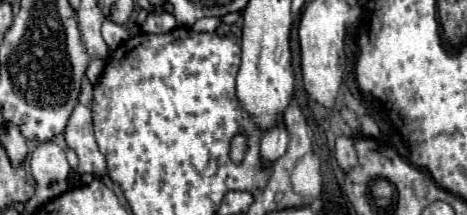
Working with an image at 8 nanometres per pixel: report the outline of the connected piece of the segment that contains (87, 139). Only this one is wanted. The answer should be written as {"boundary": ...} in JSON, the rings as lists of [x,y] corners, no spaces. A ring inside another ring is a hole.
{"boundary":[[[81,103],[75,107],[75,111],[71,113],[69,123],[65,127],[65,141],[67,141],[67,147],[71,147],[79,157],[77,171],[70,171],[68,175],[69,184],[75,179],[75,175],[80,177],[84,173],[107,177],[107,163],[95,143],[93,119],[91,119],[89,107],[85,107]]]}

